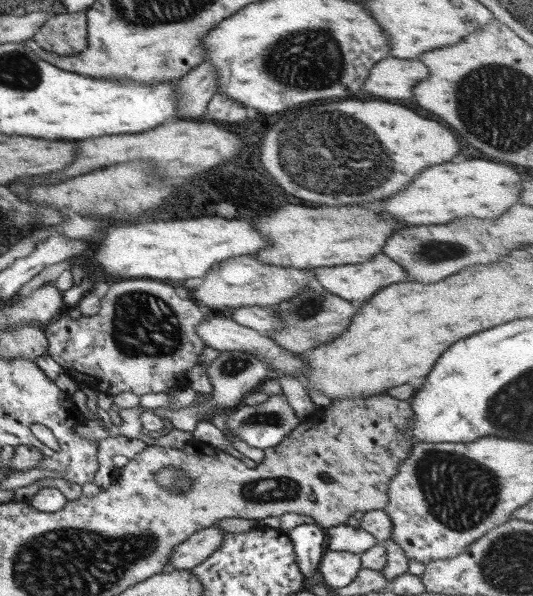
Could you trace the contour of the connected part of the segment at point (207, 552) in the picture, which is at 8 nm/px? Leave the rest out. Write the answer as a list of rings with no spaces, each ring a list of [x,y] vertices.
[[[214,526],[193,533],[184,543],[172,550],[163,572],[175,569],[190,570],[200,565],[222,545],[224,534],[224,530]]]

